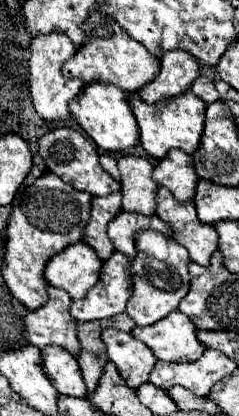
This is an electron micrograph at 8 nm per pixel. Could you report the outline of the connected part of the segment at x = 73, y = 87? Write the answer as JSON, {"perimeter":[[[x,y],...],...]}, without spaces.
{"perimeter":[[[48,34],[48,36],[36,36],[30,42],[30,60],[28,60],[28,84],[30,84],[30,96],[32,104],[38,112],[38,116],[46,122],[64,122],[70,120],[72,114],[68,110],[68,104],[82,92],[82,82],[78,78],[68,80],[62,76],[60,68],[62,64],[76,54],[76,46],[64,36],[64,34]]]}

